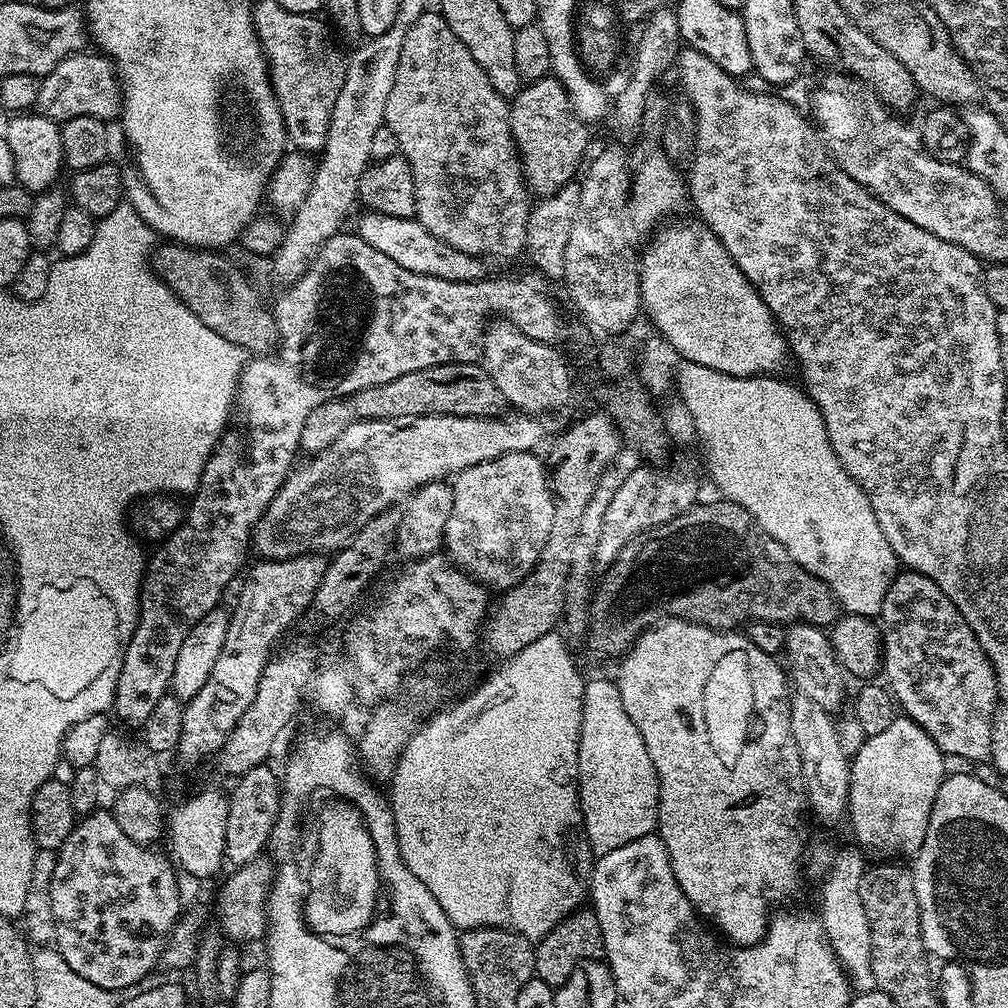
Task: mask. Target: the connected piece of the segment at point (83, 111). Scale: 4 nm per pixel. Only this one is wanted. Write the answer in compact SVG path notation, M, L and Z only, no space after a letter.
M96 50L75 52L72 56L67 56L41 79L36 108L39 115L57 122L83 116L108 122L111 121L111 116L112 119L119 117L122 111L122 93L115 64Z

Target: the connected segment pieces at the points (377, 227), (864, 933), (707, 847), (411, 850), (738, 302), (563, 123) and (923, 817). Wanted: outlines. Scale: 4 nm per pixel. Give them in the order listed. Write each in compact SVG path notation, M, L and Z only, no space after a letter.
M361 211L360 221L354 228L355 235L362 238L374 250L382 250L386 258L398 262L398 266L406 270L414 270L414 274L426 274L430 278L442 278L446 282L466 282L474 284L478 280L485 279L485 257L471 256L462 250L454 250L450 242L442 242L442 238L434 238L426 226L422 226L415 218L390 218L384 214Z
M859 847L844 848L835 853L832 857L832 869L823 877L824 889L820 892L820 912L818 919L824 928L824 937L830 942L830 946L835 950L836 957L847 972L849 981L853 989L860 992L877 991L874 970L870 966L870 922L866 922L866 909L862 906L862 897L858 886L862 886L862 874L866 867L866 856Z
M665 620L656 627L649 628L638 637L636 645L629 652L624 653L619 664L618 683L622 694L622 706L626 714L630 714L630 722L638 726L638 734L642 734L642 742L646 742L646 750L650 750L650 762L654 762L654 770L658 774L660 783L658 835L668 851L674 878L678 878L678 886L682 886L682 894L686 894L692 907L713 929L721 928L725 932L723 935L733 945L756 944L768 930L770 919L768 904L795 894L796 887L800 884L802 861L806 856L806 839L804 840L803 832L804 812L806 816L804 779L802 778L802 758L794 742L792 715L788 709L789 677L781 661L770 654L762 654L762 650L758 650L758 646L754 646L754 642L750 642L747 635L736 630L717 632L714 628L691 624L685 620Z
M553 630L542 634L538 642L530 642L522 651L511 657L498 669L477 692L469 694L465 700L457 702L453 708L440 712L425 728L417 727L404 747L404 753L396 762L396 769L390 781L390 803L392 817L398 838L400 857L406 866L438 898L438 906L450 918L457 930L469 928L508 928L537 942L563 919L577 911L585 903L586 888L576 881L574 873L568 869L568 860L564 857L564 836L572 827L579 825L582 813L579 802L579 732L582 726L583 694L585 677L580 677L572 656L568 653L568 644Z
M679 219L675 224L667 225L661 229L648 244L648 249L642 252L638 263L640 265L640 303L642 305L643 315L652 319L655 331L674 346L681 361L697 364L698 366L706 366L710 370L718 370L722 374L730 374L731 376L771 376L780 374L784 368L784 363L789 363L790 353L788 351L788 342L784 338L784 333L775 318L770 314L770 310L766 306L766 302L762 302L762 298L758 294L758 290L746 278L746 274L742 274L742 270L738 270L738 266L734 262L734 258L730 258L730 254L726 250L726 246L722 246L719 238L708 229L707 224L699 219L692 220Z
M549 74L541 80L525 83L520 93L511 97L508 113L512 137L516 151L520 153L520 165L524 168L524 181L528 184L529 193L533 197L543 198L562 190L562 186L573 183L586 160L584 151L588 148L590 128L578 118L578 114L574 114L562 82Z
M897 716L888 729L867 737L864 744L853 753L850 794L848 795L848 822L851 822L855 843L876 860L894 860L913 857L925 841L926 826L929 825L930 810L934 798L946 775L946 758L933 739L916 722L905 716Z

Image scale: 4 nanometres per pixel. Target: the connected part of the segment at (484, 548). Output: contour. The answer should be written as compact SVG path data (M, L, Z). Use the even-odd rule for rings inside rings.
M536 452L499 456L490 462L462 470L451 485L454 506L446 522L443 551L461 572L489 590L507 590L519 584L526 578L526 574L532 572L532 567L540 560L542 546L546 546L550 525L554 523L554 502L548 488L545 461L538 457Z

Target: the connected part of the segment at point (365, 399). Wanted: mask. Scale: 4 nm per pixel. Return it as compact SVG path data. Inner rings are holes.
M477 362L439 364L414 374L404 374L394 382L380 383L357 393L354 406L361 419L369 420L420 416L482 417L499 415L505 409L506 401L489 372Z

